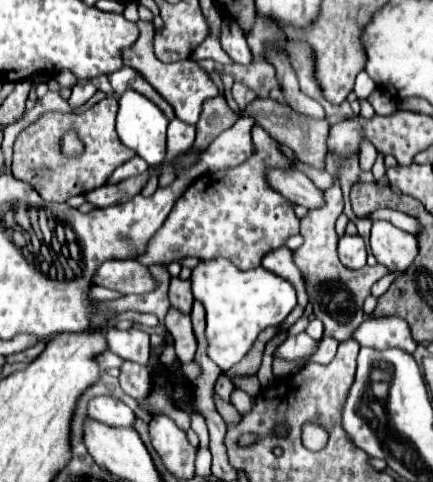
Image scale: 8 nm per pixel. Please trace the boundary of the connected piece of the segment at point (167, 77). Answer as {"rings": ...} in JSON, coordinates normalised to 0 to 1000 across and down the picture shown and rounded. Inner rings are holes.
{"rings":[[[319,41],[323,54],[323,79],[319,87],[286,108],[286,133],[305,137],[309,145],[319,145],[365,191],[374,191],[374,199],[397,216],[397,224],[406,228],[406,241],[416,249],[425,249],[430,257],[453,257],[467,232],[467,216],[480,203],[503,199],[499,174],[457,141],[453,129],[439,124],[420,124],[420,129],[397,129],[397,133],[379,133],[356,116],[351,104],[351,75],[356,75],[356,54],[342,46]]]}

